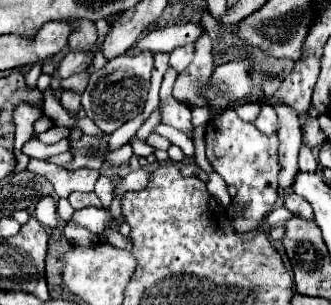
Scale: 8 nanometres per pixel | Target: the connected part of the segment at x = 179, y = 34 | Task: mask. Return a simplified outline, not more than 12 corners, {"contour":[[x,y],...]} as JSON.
{"contour":[[193,21],[147,33],[127,49],[171,53],[195,43],[205,29]]}

